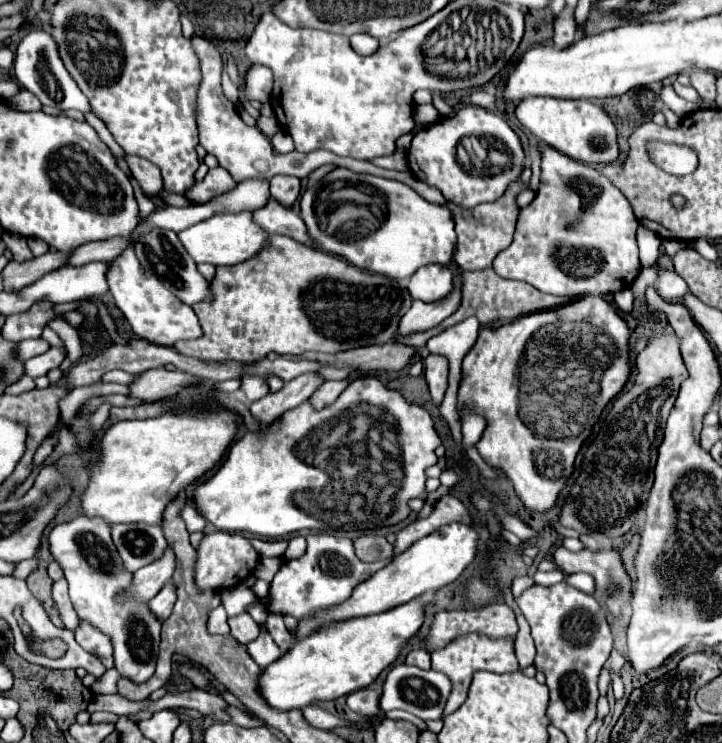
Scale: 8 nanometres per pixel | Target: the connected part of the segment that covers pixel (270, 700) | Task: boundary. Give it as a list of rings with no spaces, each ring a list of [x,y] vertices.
[[[416,598],[406,606],[396,606],[382,614],[322,626],[322,630],[316,630],[308,638],[294,642],[278,662],[262,670],[258,676],[258,694],[274,710],[300,710],[366,688],[396,660],[400,648],[418,632],[422,622],[424,602]]]

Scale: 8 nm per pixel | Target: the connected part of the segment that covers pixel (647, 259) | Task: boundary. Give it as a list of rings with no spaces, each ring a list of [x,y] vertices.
[[[644,226],[638,228],[638,234],[636,234],[636,240],[638,240],[638,248],[640,248],[640,260],[642,260],[642,266],[648,268],[650,264],[654,264],[658,260],[658,248],[660,248],[660,238],[652,232],[652,230],[646,230]]]

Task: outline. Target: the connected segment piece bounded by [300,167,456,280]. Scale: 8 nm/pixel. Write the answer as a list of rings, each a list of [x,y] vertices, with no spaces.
[[[337,167],[331,171],[324,183],[336,180],[362,181],[374,186],[382,196],[386,196],[386,218],[374,232],[356,232],[356,240],[338,240],[334,234],[326,234],[320,230],[316,214],[314,214],[314,202],[316,202],[316,190],[306,190],[300,200],[300,216],[308,228],[310,238],[316,246],[320,246],[324,252],[336,254],[346,258],[356,268],[382,274],[394,280],[410,278],[418,268],[428,264],[442,264],[448,266],[454,258],[454,246],[456,246],[456,232],[454,232],[454,220],[450,218],[450,210],[446,206],[430,204],[422,196],[418,196],[408,184],[398,180],[388,180],[380,176],[370,174],[356,174],[344,167]]]

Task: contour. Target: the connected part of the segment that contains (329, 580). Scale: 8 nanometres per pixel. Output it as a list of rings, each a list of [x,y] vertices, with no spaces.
[[[332,532],[310,534],[306,536],[306,540],[308,540],[308,548],[304,556],[296,560],[286,560],[272,580],[272,586],[270,586],[270,610],[272,612],[292,614],[294,618],[302,618],[320,608],[336,606],[350,596],[356,584],[368,580],[374,572],[378,572],[382,566],[390,564],[392,560],[392,558],[386,558],[374,564],[364,564],[356,558],[352,550],[352,540]]]

